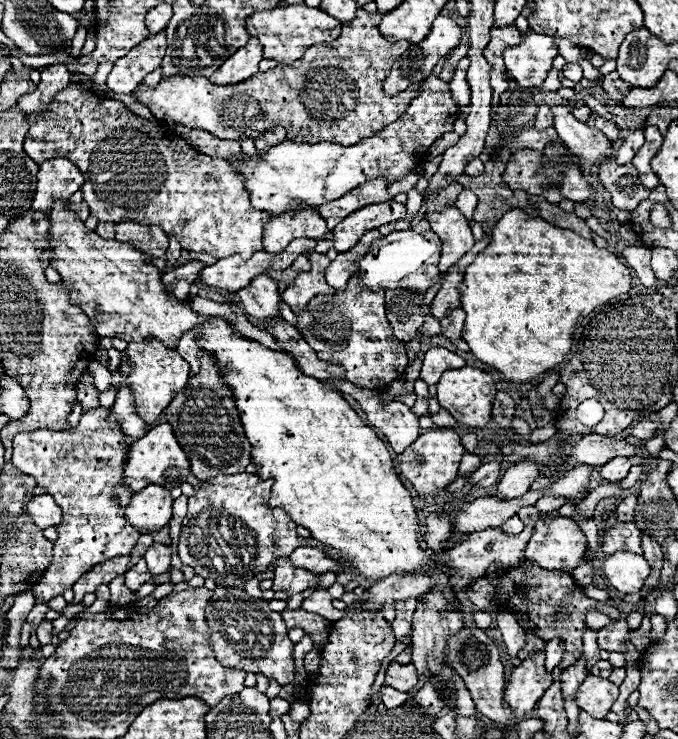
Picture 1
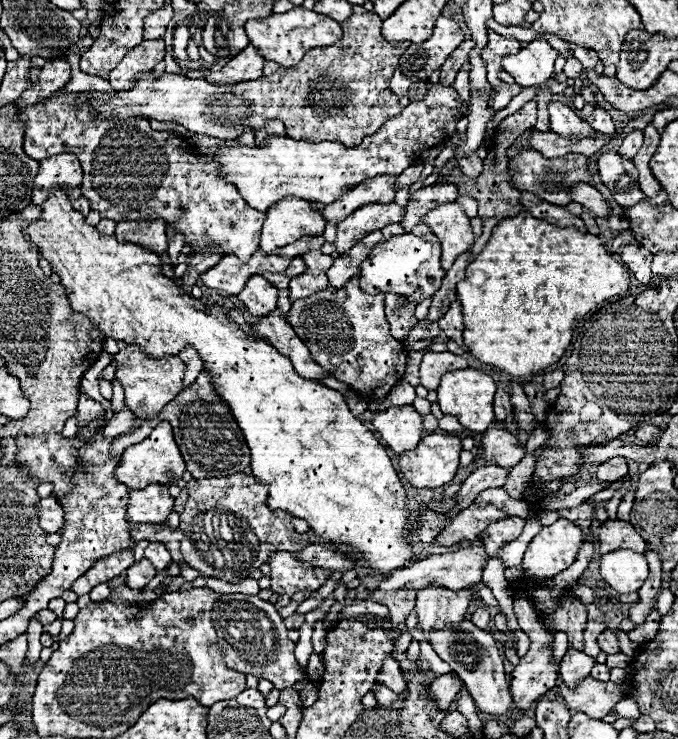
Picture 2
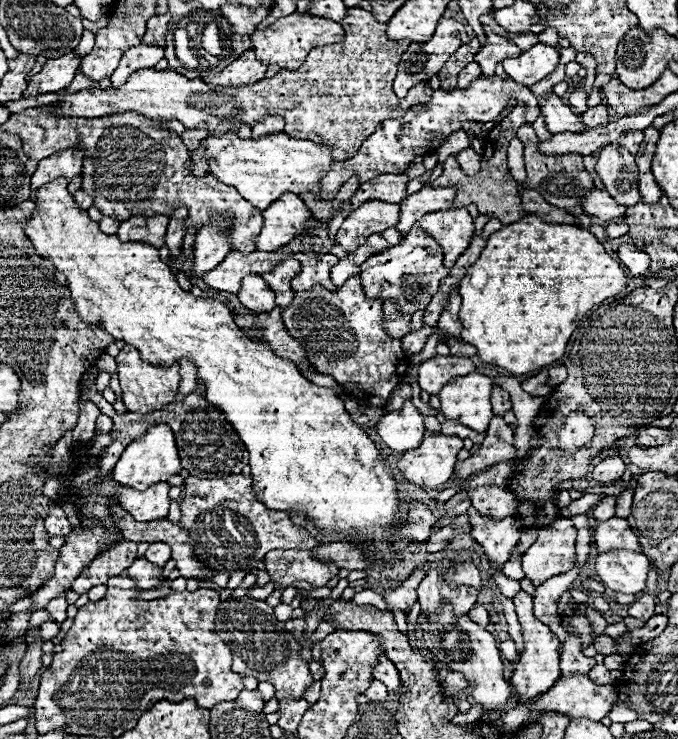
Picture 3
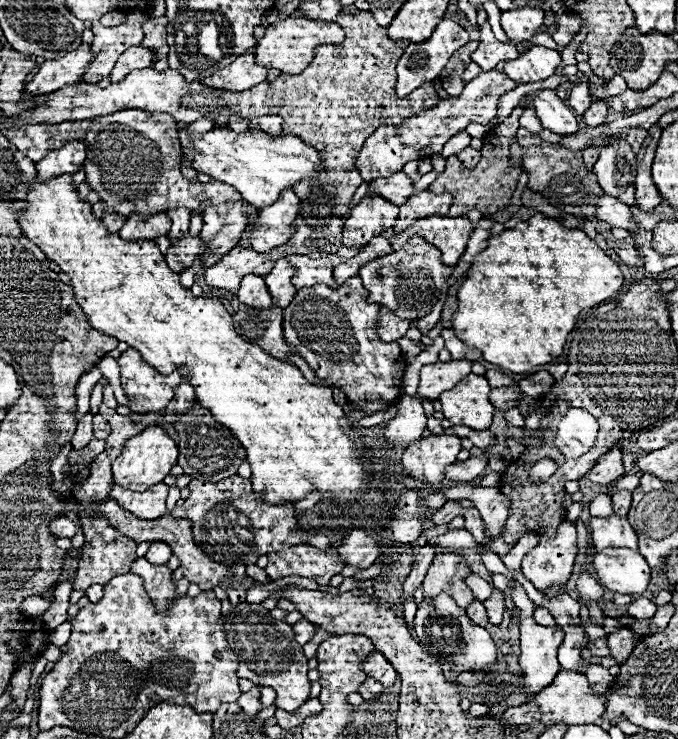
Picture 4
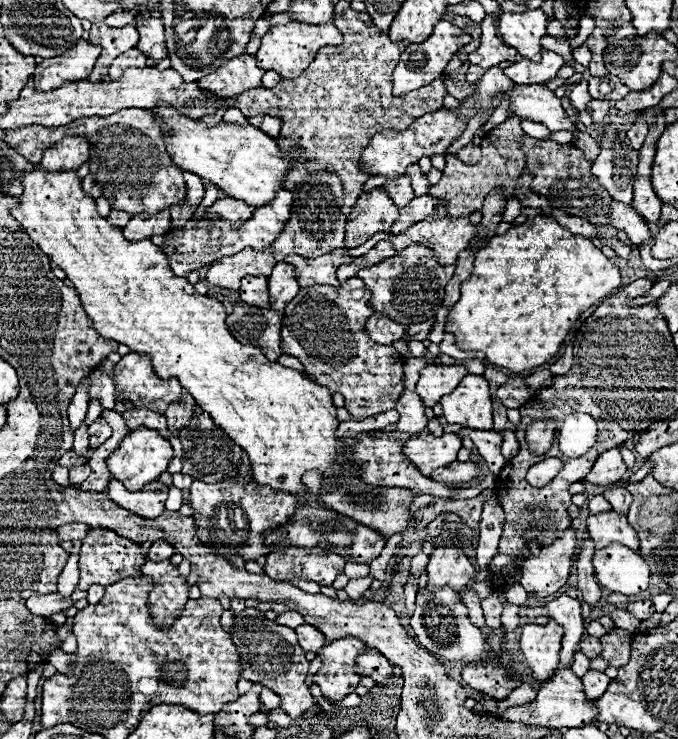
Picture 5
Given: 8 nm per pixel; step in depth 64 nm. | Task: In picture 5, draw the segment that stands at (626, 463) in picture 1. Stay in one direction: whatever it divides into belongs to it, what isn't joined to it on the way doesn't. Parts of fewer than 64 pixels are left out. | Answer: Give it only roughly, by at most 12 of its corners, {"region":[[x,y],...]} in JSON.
{"region":[[618,448],[600,454],[586,480],[612,486],[626,474]]}

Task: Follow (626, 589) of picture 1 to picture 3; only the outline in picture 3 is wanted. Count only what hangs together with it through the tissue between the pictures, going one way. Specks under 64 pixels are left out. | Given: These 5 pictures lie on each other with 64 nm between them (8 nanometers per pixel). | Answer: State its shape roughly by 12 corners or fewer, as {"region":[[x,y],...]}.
{"region":[[642,552],[596,556],[600,580],[614,592],[646,588],[650,562]]}

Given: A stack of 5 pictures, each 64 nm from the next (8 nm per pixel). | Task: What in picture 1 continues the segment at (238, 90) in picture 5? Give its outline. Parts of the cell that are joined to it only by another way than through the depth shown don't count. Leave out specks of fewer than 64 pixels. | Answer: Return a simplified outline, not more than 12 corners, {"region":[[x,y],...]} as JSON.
{"region":[[250,38],[212,76],[236,84],[258,74],[262,50]]}

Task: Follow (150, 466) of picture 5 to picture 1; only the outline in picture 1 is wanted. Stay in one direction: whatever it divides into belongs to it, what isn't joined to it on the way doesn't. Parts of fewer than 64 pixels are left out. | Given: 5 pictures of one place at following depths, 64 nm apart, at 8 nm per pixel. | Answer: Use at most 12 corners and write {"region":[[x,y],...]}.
{"region":[[158,424],[128,450],[124,482],[186,482],[190,462],[172,426]]}

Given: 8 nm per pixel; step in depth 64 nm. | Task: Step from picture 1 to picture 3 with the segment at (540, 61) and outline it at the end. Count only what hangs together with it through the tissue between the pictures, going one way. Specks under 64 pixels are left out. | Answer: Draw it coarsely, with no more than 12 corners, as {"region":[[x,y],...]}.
{"region":[[534,44],[506,58],[506,74],[532,86],[560,62],[556,48]]}

